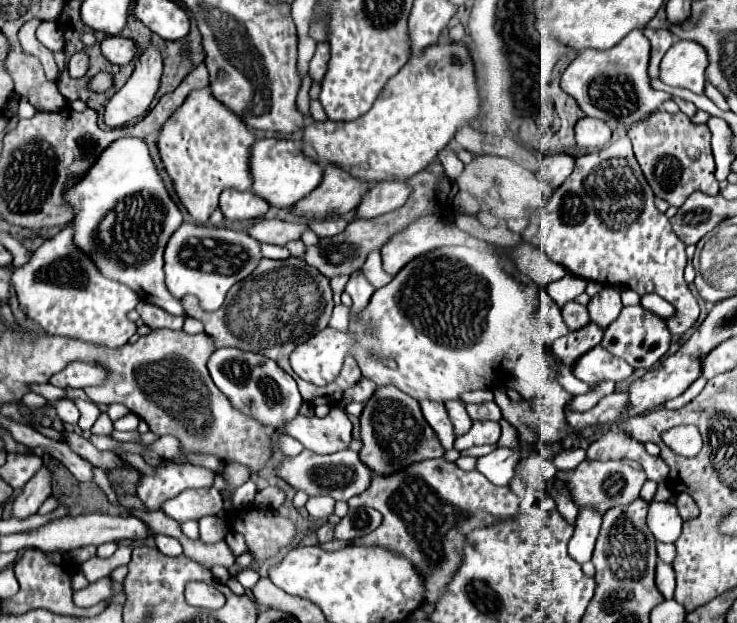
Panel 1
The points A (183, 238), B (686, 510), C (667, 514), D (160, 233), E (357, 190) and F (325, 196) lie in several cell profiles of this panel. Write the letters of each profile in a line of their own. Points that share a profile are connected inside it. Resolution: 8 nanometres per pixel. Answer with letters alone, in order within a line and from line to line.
A
B
C
D
E F

